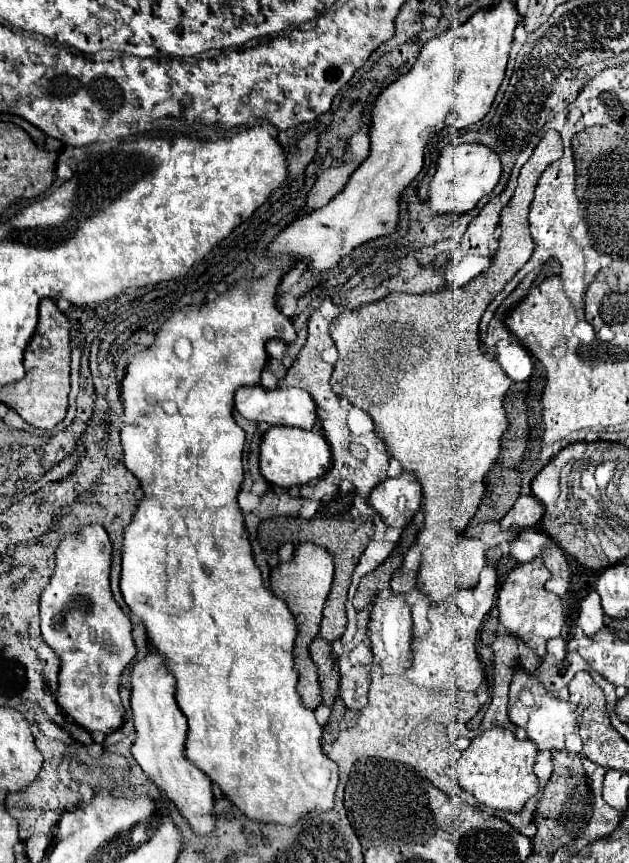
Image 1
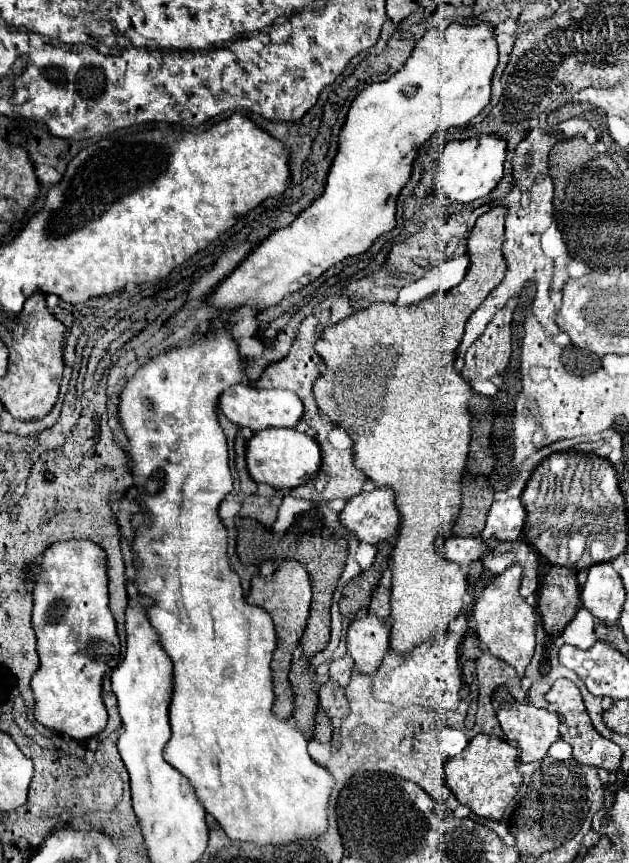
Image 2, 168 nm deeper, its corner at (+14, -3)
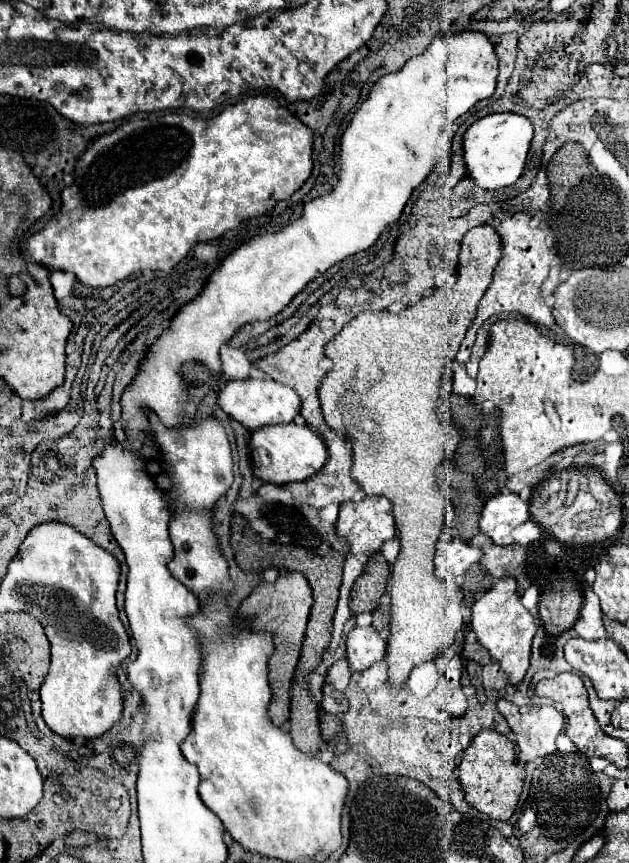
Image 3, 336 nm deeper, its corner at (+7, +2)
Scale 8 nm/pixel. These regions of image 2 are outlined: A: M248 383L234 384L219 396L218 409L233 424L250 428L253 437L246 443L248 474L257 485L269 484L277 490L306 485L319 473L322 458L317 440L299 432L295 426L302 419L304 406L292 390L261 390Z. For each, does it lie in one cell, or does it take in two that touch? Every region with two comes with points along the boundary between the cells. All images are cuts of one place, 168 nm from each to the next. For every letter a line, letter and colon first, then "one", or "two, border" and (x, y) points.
A: two, border (294, 428), (276, 426), (253, 432)

